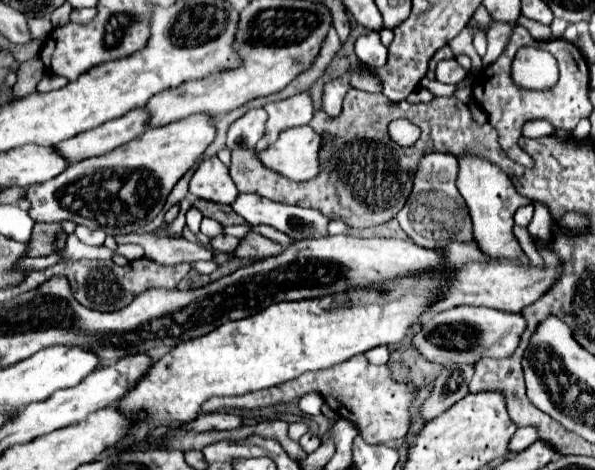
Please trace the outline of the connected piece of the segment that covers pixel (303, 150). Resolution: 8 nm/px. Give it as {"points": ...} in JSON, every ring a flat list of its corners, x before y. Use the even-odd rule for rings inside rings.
{"points":[[310,126,282,130,280,138,266,150,256,152,258,160,280,176,302,182,318,174,320,136]]}

